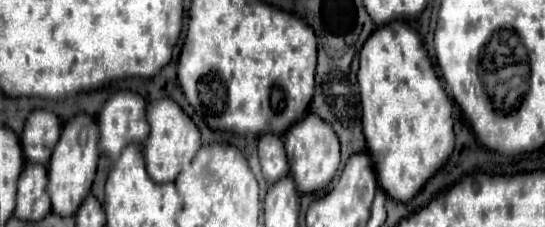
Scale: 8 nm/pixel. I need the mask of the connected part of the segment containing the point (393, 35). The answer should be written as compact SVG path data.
M390 22L388 26L376 28L372 32L360 52L358 84L366 148L376 170L376 180L380 188L388 194L388 198L406 204L444 166L454 150L452 100L440 84L418 34L406 22Z

